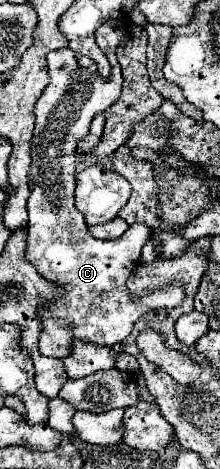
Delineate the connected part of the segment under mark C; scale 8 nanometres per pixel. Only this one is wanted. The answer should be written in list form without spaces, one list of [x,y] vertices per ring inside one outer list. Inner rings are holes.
[[[107,20],[101,24],[95,33],[97,46],[107,56],[111,67],[111,80],[103,80],[97,74],[97,66],[91,58],[75,54],[73,50],[53,50],[47,54],[47,68],[49,68],[49,86],[43,90],[39,100],[35,102],[33,114],[35,114],[35,130],[33,130],[33,142],[31,142],[31,196],[27,200],[27,212],[29,212],[29,236],[27,236],[27,260],[37,268],[37,272],[53,282],[63,286],[63,296],[55,298],[53,302],[37,308],[37,318],[43,326],[39,336],[39,350],[43,356],[51,358],[65,358],[71,352],[71,342],[77,336],[83,342],[91,342],[97,346],[113,346],[123,342],[129,332],[133,330],[133,324],[147,312],[157,308],[175,308],[185,298],[181,284],[167,284],[160,290],[141,298],[131,300],[127,292],[127,278],[133,272],[135,264],[139,262],[141,248],[151,236],[151,228],[143,224],[133,224],[127,228],[127,232],[115,240],[97,240],[89,234],[83,214],[75,208],[75,154],[77,154],[77,142],[83,140],[83,136],[89,130],[89,124],[95,114],[105,112],[121,94],[121,66],[115,58],[115,50],[119,40],[123,38],[125,22],[123,20]]]

